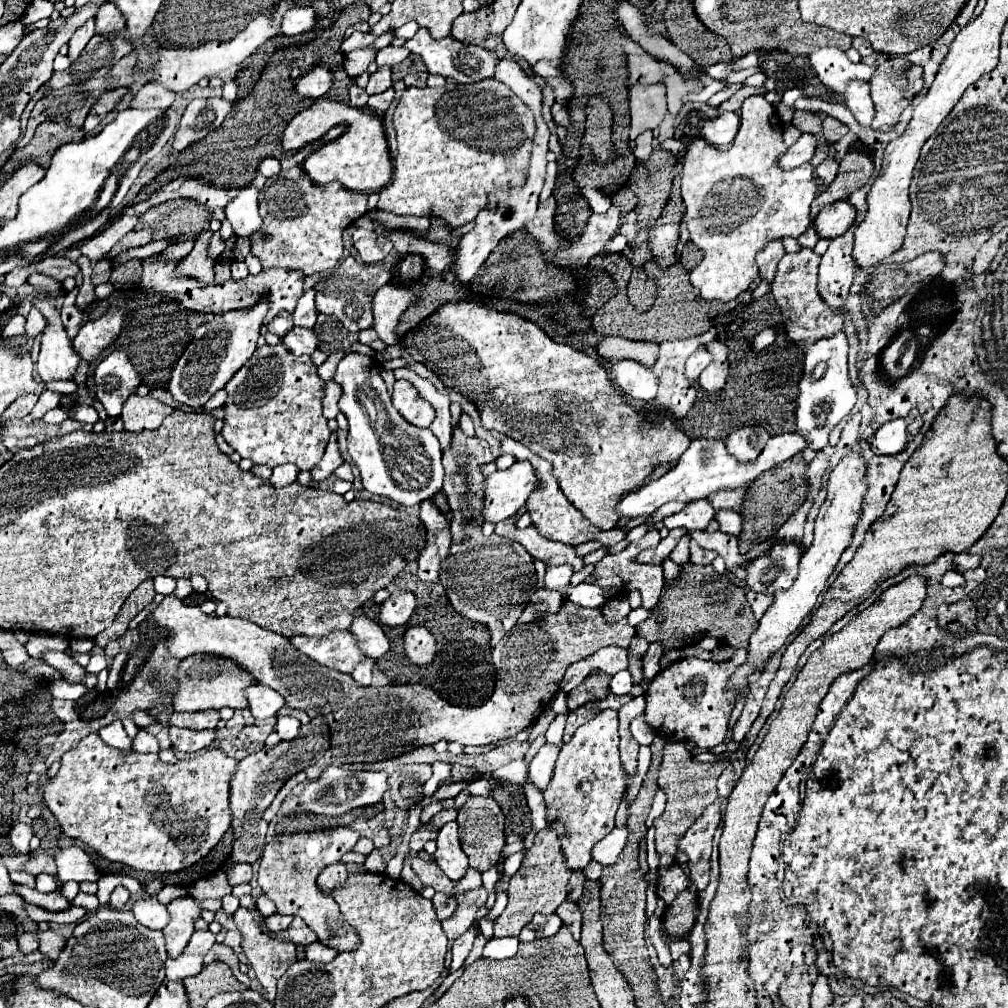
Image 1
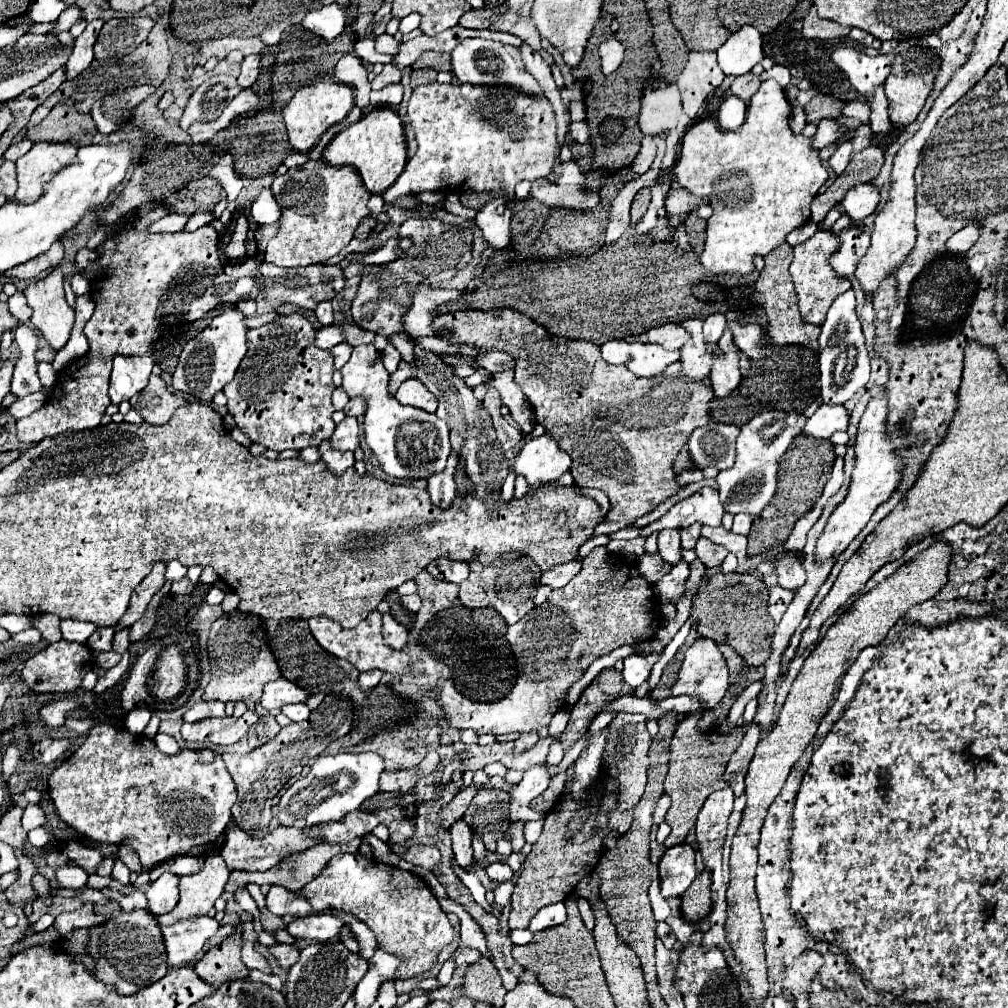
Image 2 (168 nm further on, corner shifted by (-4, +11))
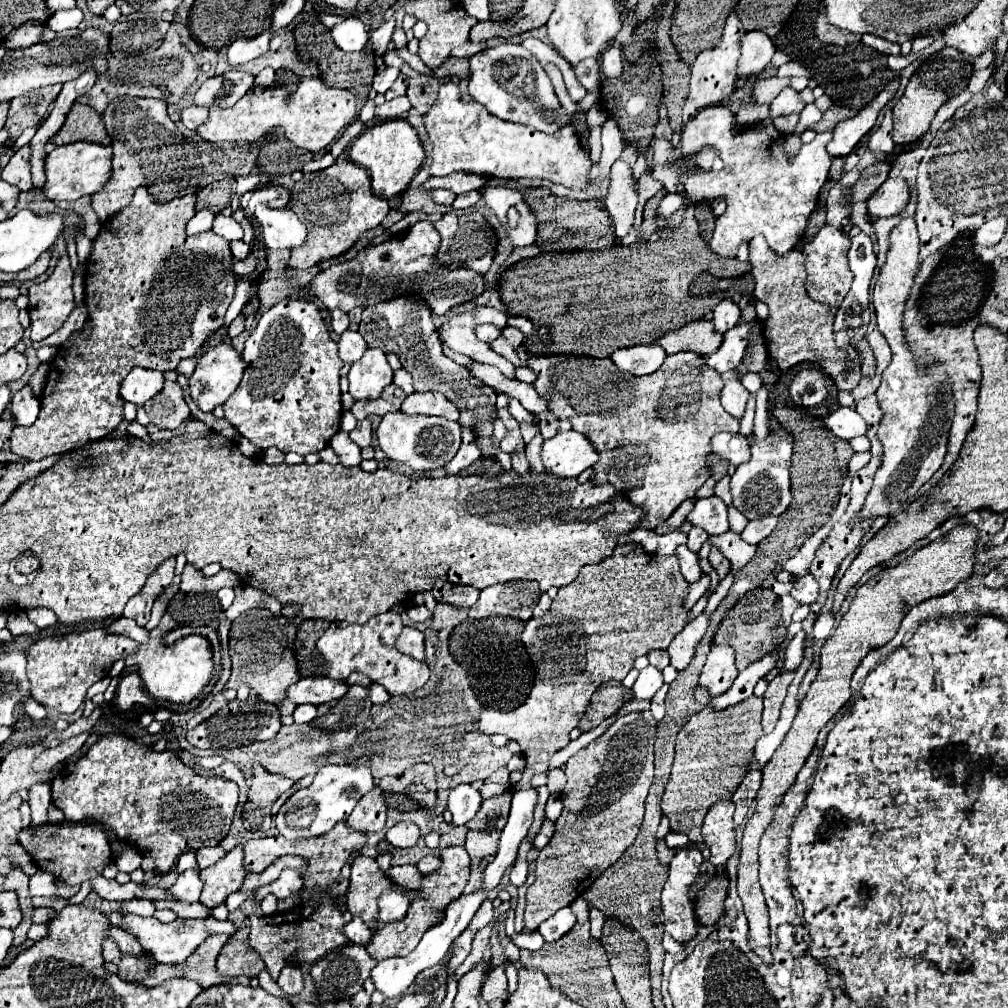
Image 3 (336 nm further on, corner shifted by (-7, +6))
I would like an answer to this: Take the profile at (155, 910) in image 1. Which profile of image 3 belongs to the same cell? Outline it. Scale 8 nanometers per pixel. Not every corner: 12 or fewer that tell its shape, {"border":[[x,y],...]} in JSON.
{"border":[[198,871],[180,873],[168,891],[174,901],[198,901]]}

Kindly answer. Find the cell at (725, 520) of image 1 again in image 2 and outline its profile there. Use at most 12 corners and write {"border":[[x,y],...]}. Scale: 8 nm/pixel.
{"border":[[737,514],[731,530],[747,536],[753,516]]}

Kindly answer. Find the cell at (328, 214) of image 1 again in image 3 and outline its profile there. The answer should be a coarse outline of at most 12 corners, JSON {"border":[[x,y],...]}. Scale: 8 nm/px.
{"border":[[346,153],[304,173],[290,209],[308,231],[288,267],[344,255],[390,211]]}

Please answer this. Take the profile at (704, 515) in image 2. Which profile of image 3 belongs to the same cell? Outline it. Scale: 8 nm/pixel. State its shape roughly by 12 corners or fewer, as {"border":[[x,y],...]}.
{"border":[[698,499],[686,519],[710,535],[728,531],[726,503]]}

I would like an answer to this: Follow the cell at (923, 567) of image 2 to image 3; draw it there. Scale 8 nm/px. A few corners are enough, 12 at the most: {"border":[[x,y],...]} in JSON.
{"border":[[960,525],[858,587],[820,651],[790,731],[762,767],[738,895],[748,945],[772,965],[758,845],[868,651],[906,613],[972,575]]}

